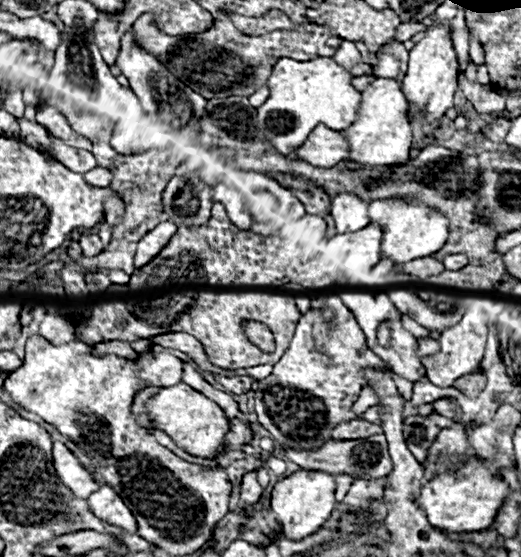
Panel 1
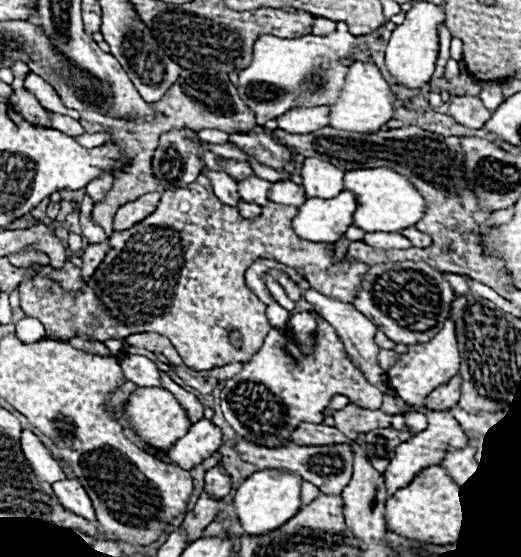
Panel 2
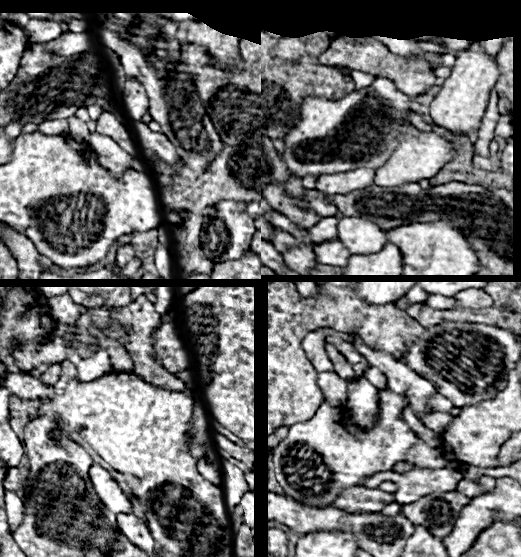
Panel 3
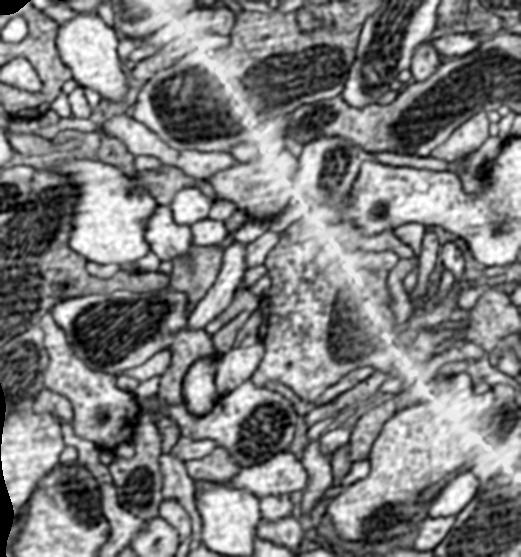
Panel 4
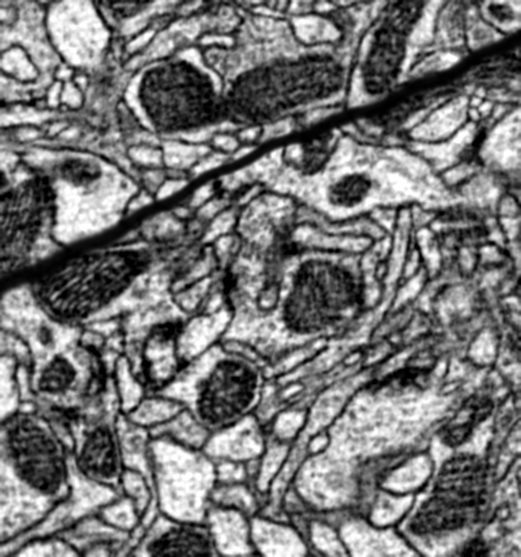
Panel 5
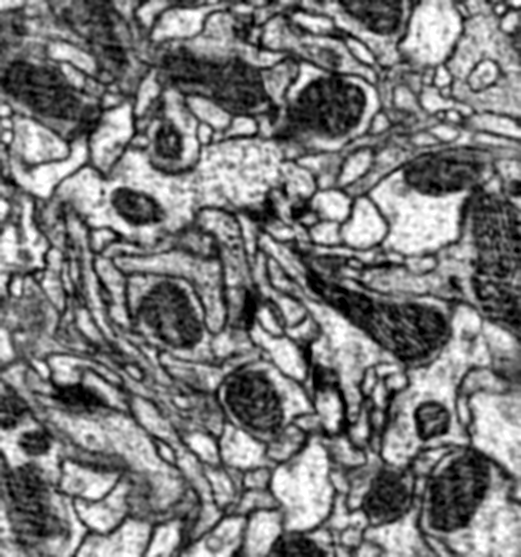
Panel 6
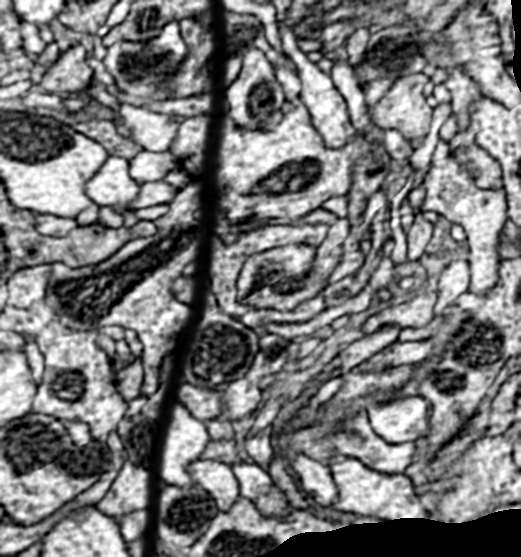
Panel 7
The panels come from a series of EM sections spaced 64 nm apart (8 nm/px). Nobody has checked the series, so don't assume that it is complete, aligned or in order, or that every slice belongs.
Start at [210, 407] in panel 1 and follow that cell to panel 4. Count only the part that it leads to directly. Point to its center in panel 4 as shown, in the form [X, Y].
[341, 467]

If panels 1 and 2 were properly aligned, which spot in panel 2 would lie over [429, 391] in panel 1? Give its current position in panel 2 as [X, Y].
[397, 403]

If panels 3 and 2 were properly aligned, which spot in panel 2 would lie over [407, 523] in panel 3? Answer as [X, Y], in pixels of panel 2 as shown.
[349, 459]

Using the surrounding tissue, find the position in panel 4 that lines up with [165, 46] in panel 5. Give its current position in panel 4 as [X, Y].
[174, 57]

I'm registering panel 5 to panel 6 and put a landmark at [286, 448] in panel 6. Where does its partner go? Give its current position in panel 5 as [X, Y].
[196, 435]

